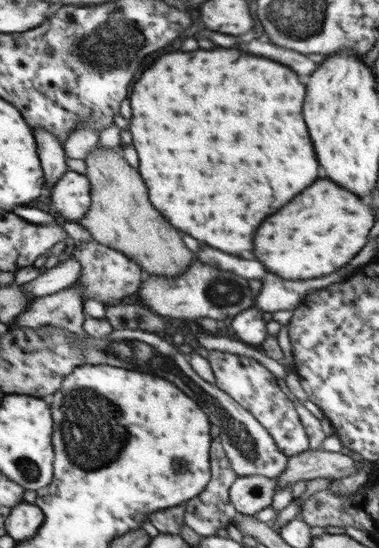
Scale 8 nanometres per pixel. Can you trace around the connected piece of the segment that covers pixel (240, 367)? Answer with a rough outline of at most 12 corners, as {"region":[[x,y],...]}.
{"region":[[208,352],[215,386],[287,458],[308,448],[300,416],[256,360]]}

